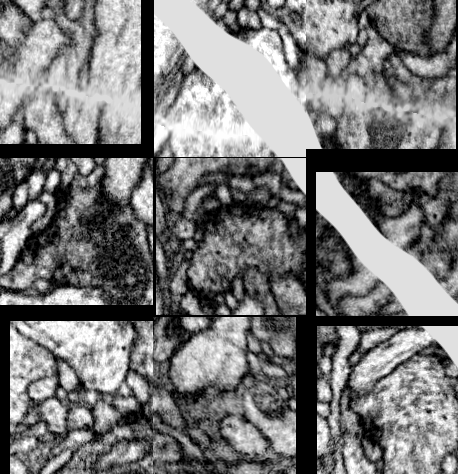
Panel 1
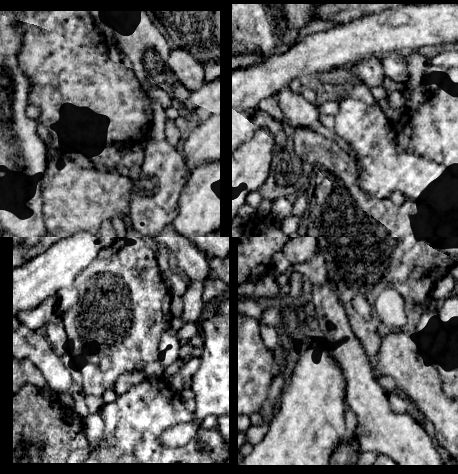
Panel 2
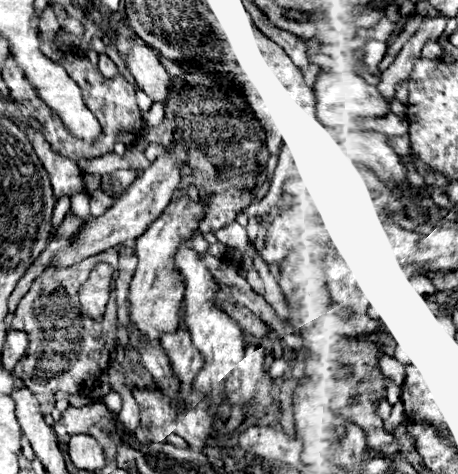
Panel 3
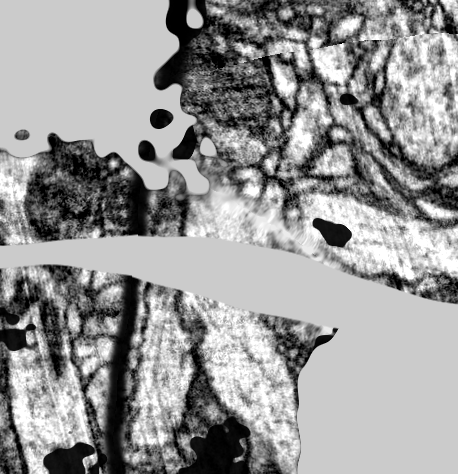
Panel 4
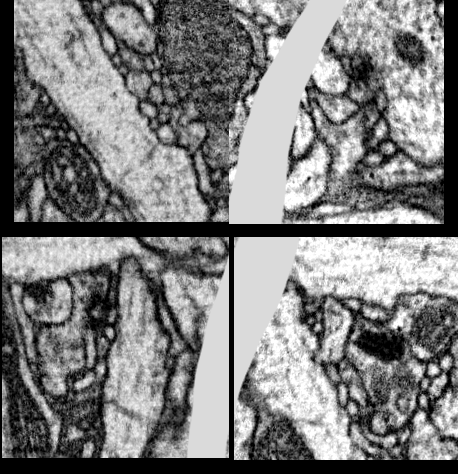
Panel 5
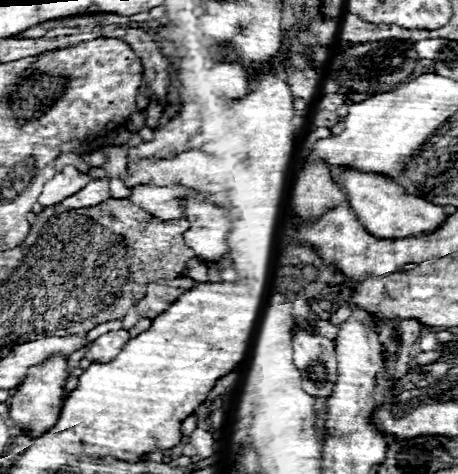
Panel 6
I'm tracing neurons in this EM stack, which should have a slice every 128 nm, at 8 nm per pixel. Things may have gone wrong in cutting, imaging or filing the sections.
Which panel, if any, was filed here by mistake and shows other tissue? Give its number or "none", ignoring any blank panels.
none

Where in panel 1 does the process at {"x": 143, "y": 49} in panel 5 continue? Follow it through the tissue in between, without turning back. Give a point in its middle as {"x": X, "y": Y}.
{"x": 246, "y": 441}

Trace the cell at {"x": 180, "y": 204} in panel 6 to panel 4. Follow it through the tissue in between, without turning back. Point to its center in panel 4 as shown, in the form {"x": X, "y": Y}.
{"x": 286, "y": 85}

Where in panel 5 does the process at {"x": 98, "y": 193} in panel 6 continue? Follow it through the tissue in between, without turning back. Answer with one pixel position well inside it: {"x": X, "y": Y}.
{"x": 337, "y": 108}

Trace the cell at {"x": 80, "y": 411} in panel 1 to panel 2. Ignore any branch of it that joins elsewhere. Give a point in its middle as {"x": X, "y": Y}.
{"x": 369, "y": 71}

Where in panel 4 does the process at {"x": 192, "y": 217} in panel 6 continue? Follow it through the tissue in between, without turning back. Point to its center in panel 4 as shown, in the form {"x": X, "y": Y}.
{"x": 310, "y": 129}

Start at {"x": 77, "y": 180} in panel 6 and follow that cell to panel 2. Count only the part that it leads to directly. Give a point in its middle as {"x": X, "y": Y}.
{"x": 385, "y": 170}

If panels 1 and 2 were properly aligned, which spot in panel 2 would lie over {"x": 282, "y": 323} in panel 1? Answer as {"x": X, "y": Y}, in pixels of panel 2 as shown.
{"x": 163, "y": 191}

